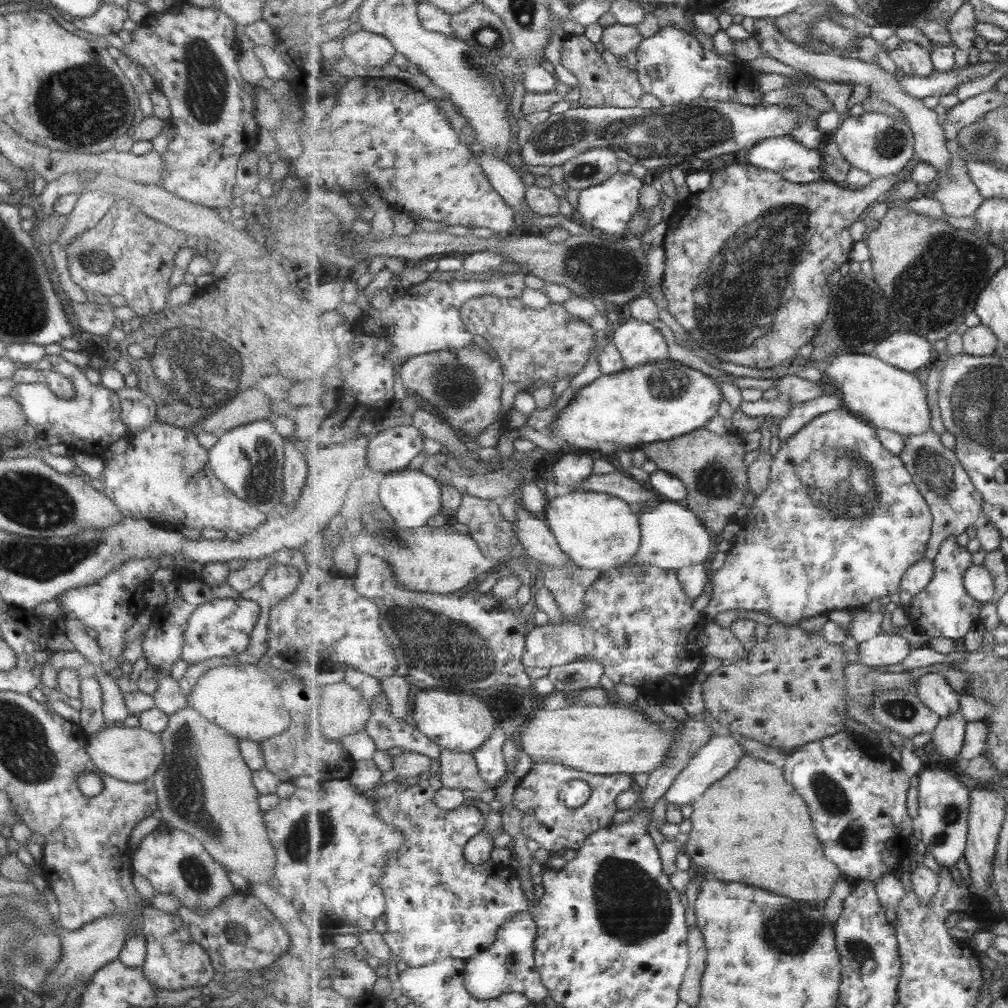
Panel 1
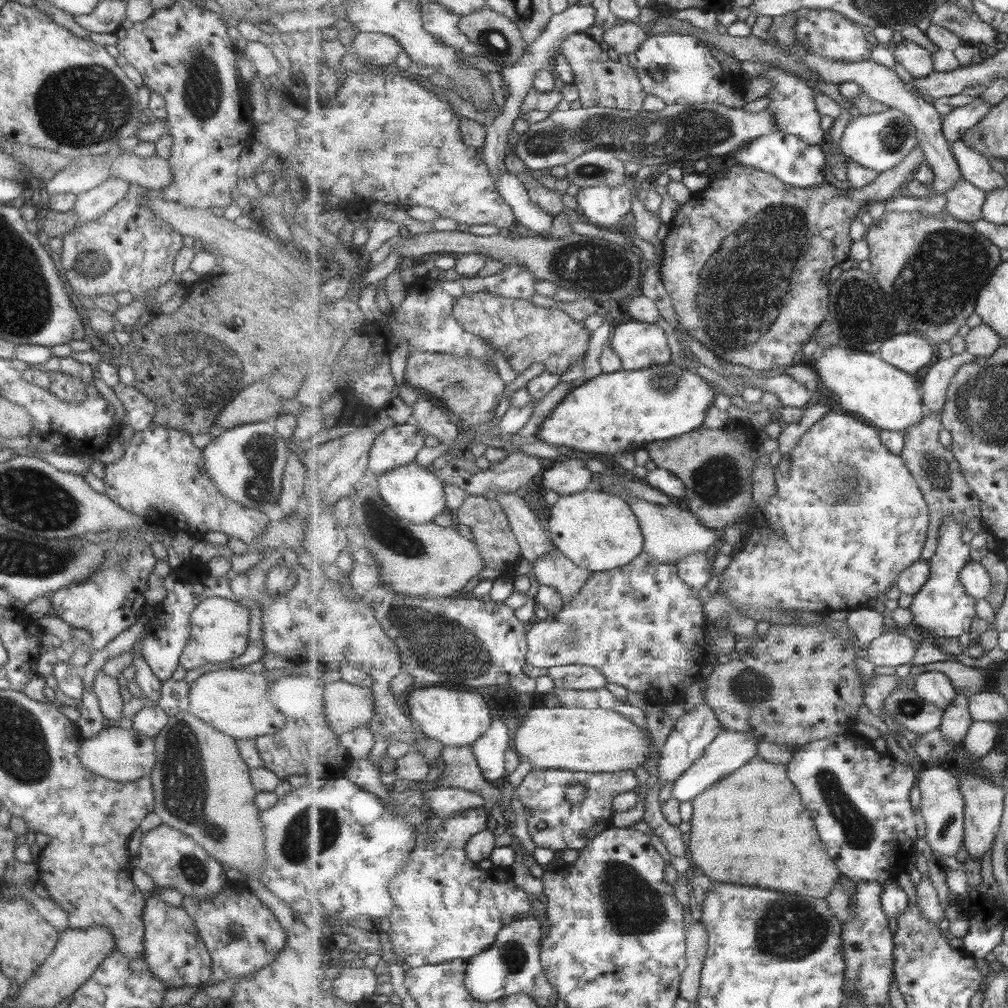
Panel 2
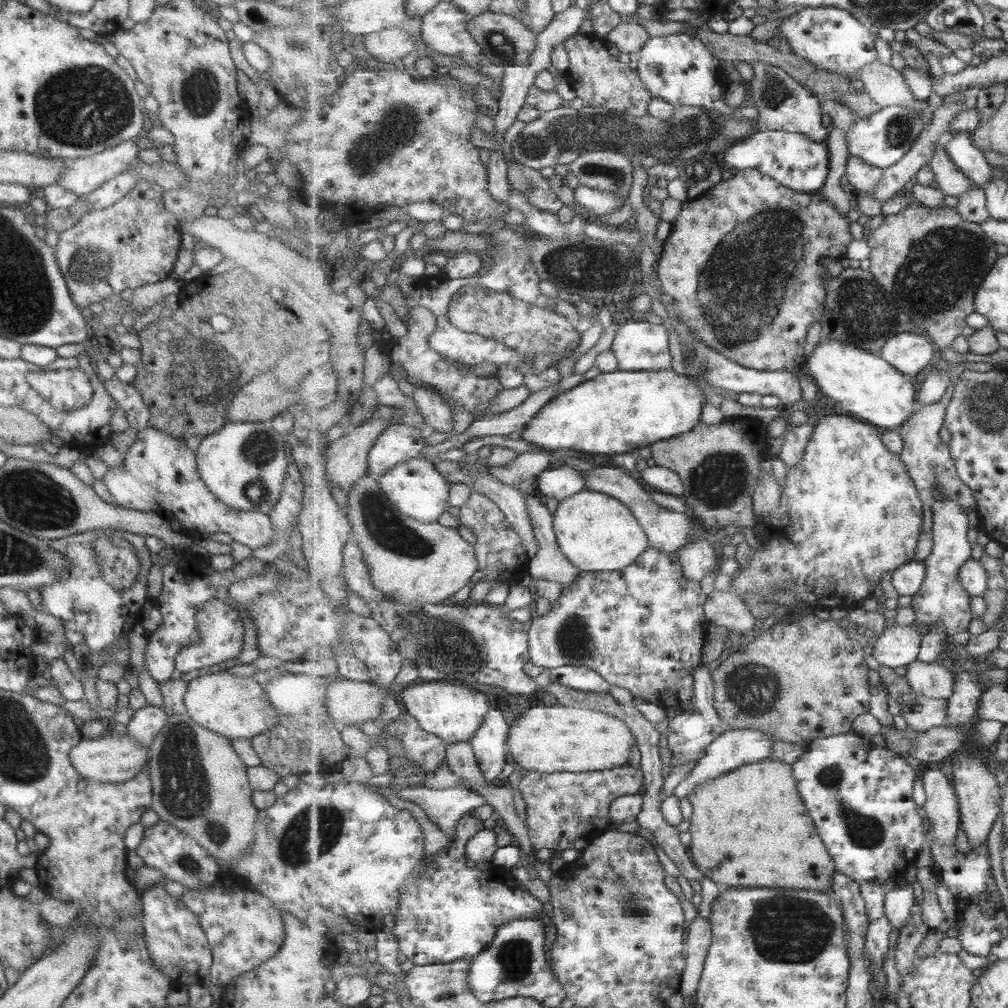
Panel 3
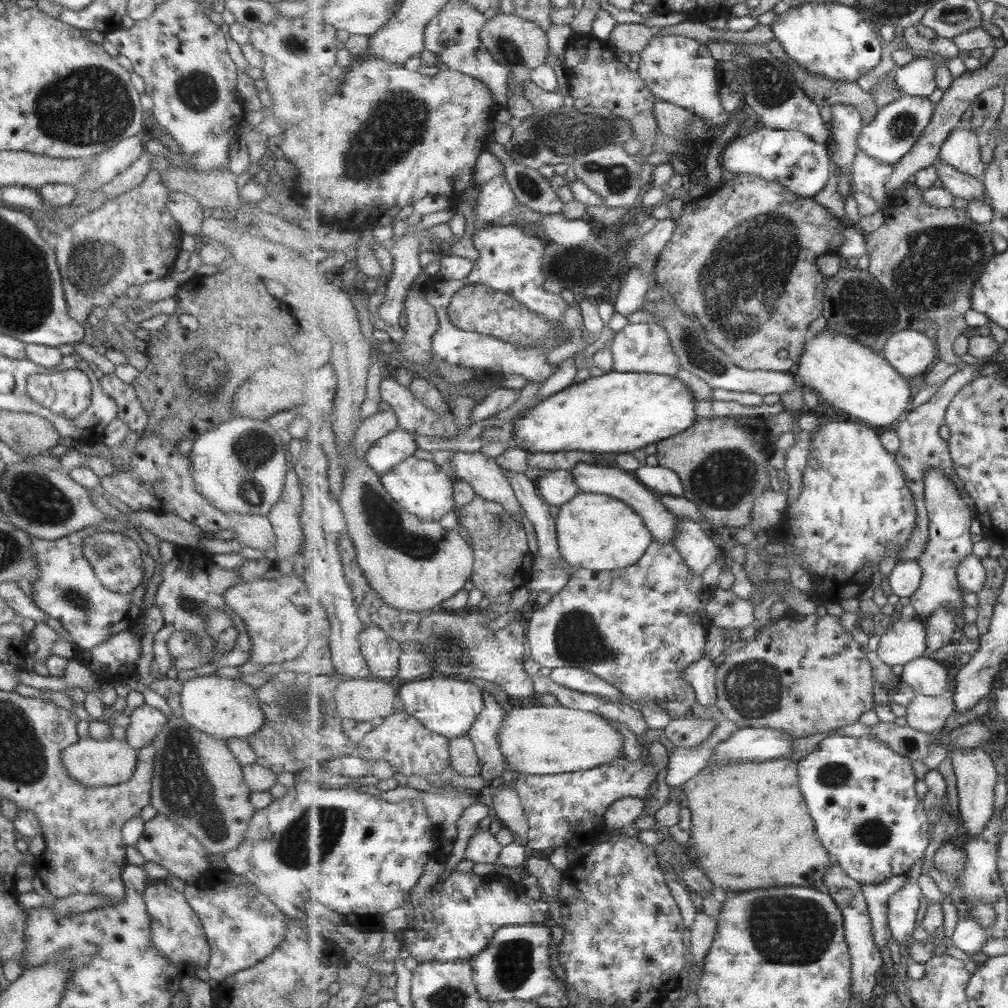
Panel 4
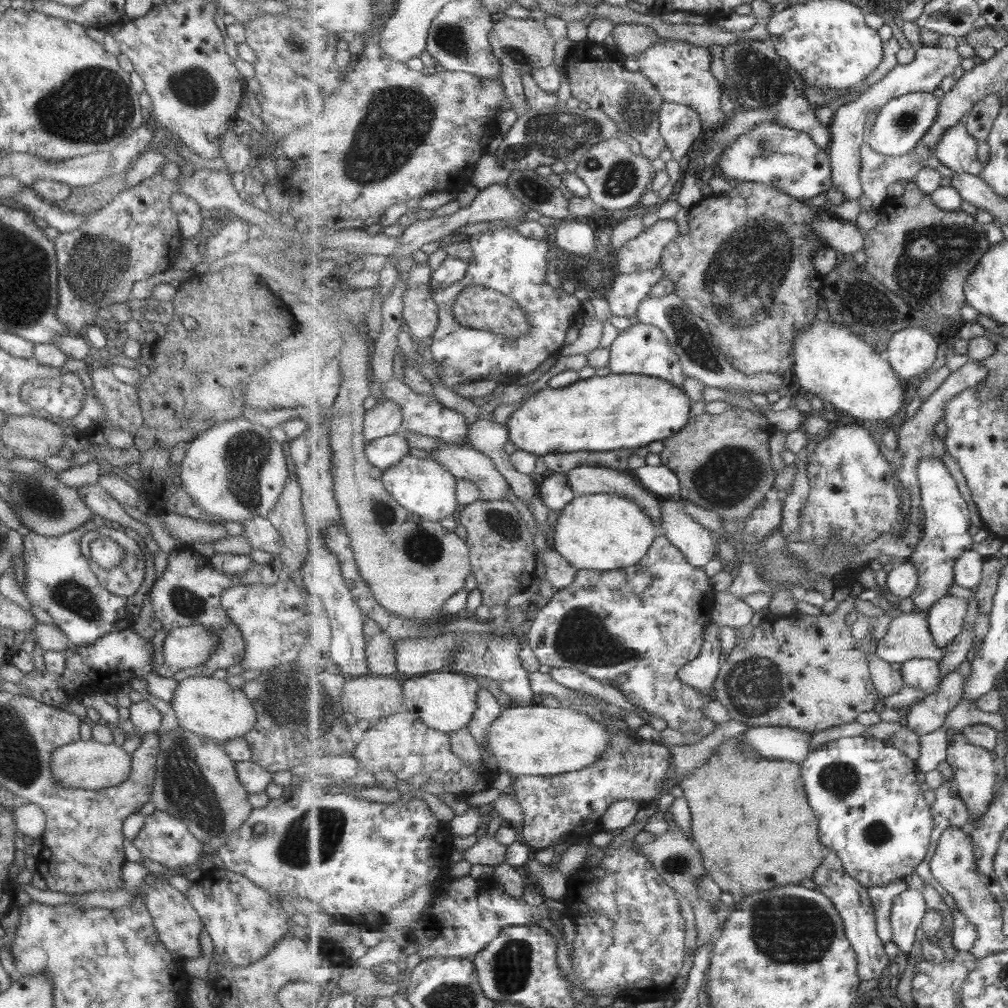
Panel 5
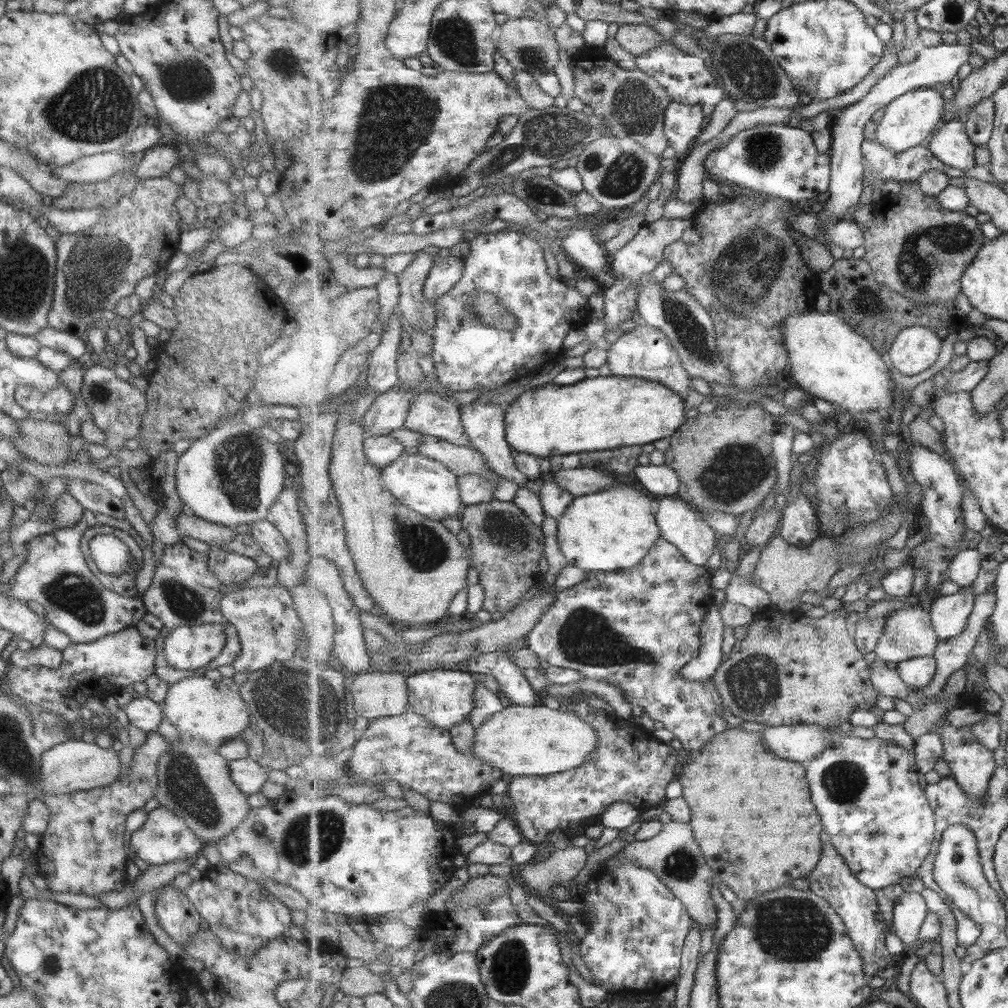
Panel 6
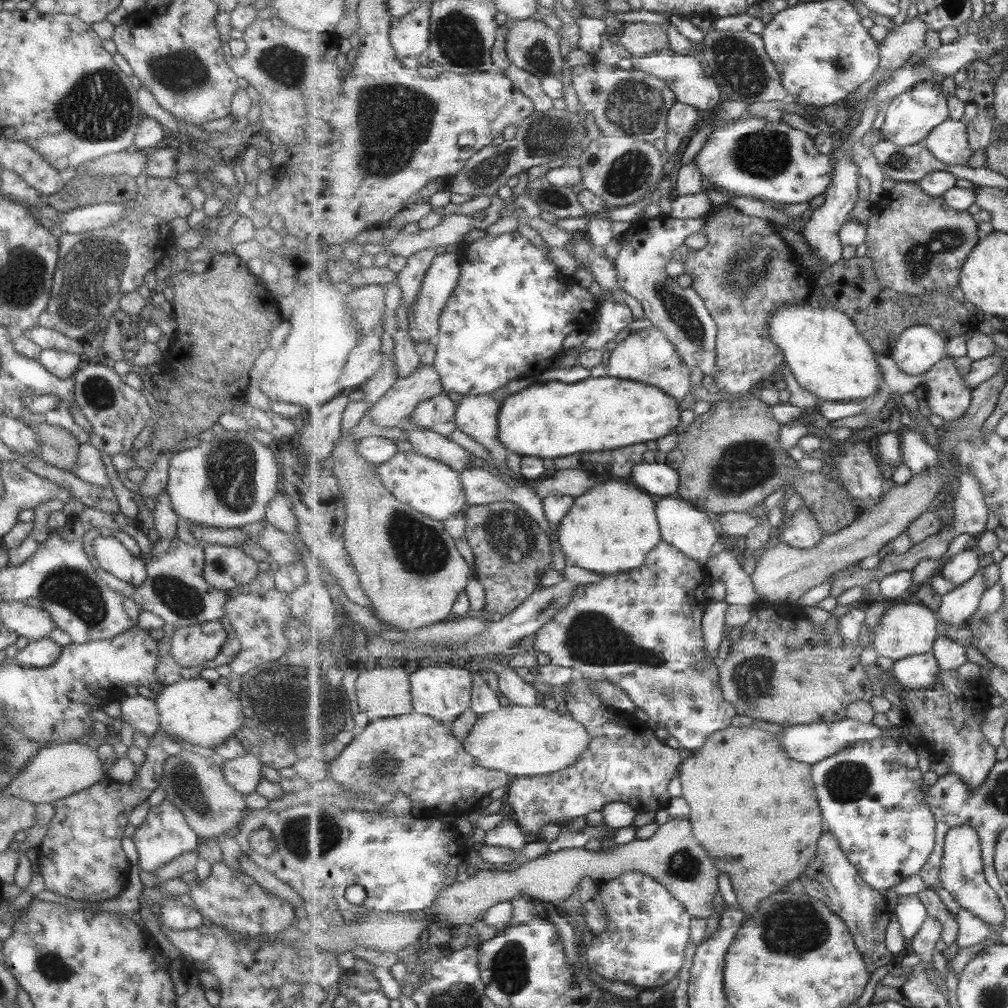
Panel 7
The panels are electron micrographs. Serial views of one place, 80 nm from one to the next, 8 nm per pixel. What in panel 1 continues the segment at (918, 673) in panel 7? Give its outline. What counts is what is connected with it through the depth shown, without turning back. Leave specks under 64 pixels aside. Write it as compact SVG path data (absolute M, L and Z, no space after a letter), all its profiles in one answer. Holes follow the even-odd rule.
M926 673L918 680L917 696L937 716L953 716L962 710L961 694L938 673Z

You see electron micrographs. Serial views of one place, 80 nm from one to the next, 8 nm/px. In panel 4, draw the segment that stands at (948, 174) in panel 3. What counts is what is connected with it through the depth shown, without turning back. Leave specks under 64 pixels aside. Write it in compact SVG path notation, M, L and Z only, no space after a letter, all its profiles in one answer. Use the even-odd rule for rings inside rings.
M941 158L934 164L941 184L945 190L949 190L955 197L965 199L968 202L987 199L983 180L977 179L969 174L961 173L957 169L948 166Z

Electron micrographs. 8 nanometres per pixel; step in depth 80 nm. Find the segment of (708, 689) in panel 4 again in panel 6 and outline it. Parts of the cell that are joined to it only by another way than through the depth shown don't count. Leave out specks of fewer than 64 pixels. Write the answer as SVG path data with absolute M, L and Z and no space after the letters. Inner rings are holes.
M713 605L701 627L701 653L681 671L681 676L695 682L711 680L723 664L723 632L725 632L722 608Z

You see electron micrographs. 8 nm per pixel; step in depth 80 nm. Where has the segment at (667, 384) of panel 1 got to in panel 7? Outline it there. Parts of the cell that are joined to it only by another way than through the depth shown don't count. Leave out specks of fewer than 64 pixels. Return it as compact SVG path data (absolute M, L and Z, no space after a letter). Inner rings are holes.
M604 375L595 378L589 376L574 383L545 381L528 385L502 400L498 421L498 437L507 451L521 457L554 460L577 455L579 452L603 452L659 440L669 433L677 432L681 424L681 410L679 401L657 385Z

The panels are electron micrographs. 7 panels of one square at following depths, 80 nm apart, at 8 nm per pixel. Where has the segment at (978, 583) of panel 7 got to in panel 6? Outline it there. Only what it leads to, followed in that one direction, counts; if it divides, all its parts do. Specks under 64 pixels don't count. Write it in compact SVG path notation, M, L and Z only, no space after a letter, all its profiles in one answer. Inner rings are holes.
M971 585L960 587L954 594L941 595L931 604L932 621L940 642L965 632L975 603L975 588Z

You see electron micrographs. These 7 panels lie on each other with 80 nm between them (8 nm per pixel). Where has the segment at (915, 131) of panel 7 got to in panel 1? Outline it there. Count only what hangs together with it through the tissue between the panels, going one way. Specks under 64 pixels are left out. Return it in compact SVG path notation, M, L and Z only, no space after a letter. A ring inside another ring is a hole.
M863 112L845 119L834 133L835 142L847 162L874 179L899 175L907 162L916 155L916 136L910 123L903 116L895 117L880 112Z

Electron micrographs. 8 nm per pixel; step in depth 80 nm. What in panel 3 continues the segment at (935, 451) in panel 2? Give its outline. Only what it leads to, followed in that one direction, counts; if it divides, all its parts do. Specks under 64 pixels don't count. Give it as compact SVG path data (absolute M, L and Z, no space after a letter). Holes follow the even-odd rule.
M958 379L953 380L947 392L943 394L938 403L929 406L919 407L899 428L898 431L903 437L904 450L900 452L901 460L908 468L909 474L919 489L921 500L924 501L924 524L921 527L919 544L916 548L915 561L924 561L933 550L933 504L939 497L949 497L958 502L965 512L974 510L977 512L978 504L973 496L972 488L965 484L959 476L955 461L951 456L950 444L943 442L939 432L945 427L946 409L951 404L958 385Z

